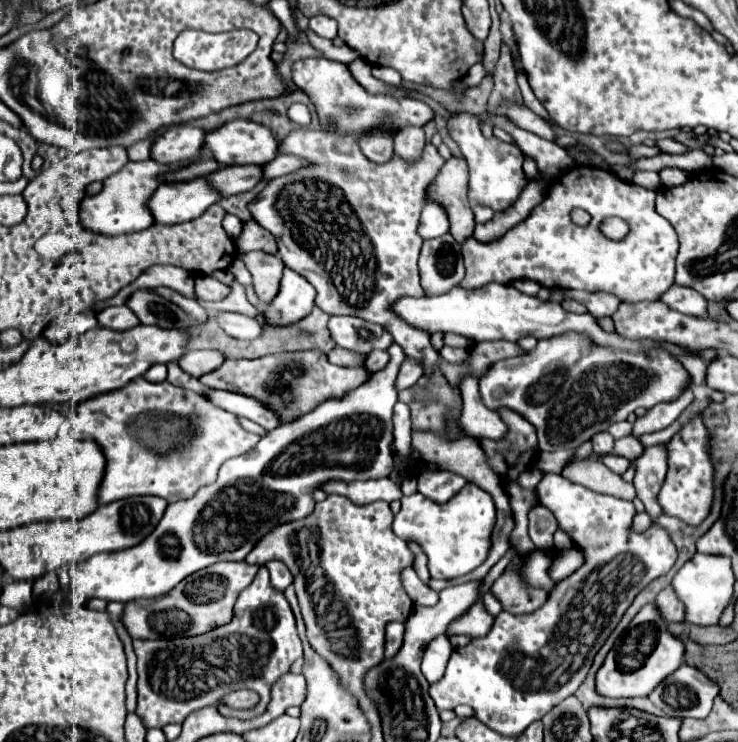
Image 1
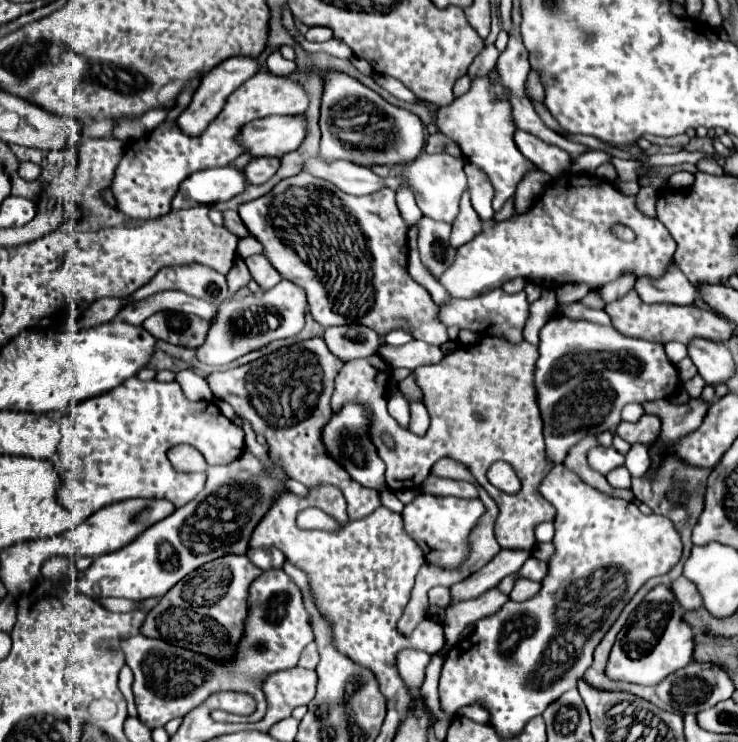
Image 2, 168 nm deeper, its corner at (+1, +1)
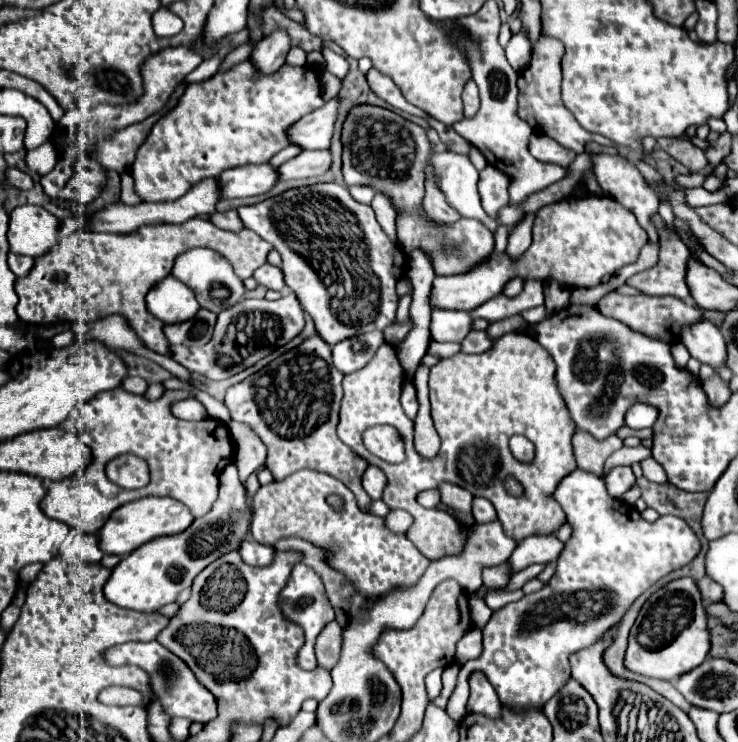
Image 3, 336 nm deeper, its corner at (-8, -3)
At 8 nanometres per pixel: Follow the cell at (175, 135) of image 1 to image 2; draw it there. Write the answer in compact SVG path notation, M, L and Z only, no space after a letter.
M233 56L233 58L223 60L223 64L215 66L213 70L209 70L209 72L203 76L201 86L199 86L197 92L193 94L193 100L191 100L189 108L177 118L177 124L179 124L181 128L185 128L185 132L191 134L191 136L201 134L201 132L209 126L209 122L221 112L221 108L223 108L227 96L229 96L235 88L239 88L239 84L243 84L245 80L249 80L251 76L255 76L255 74L259 72L259 68L261 68L261 66L259 66L257 58L251 58L251 56Z

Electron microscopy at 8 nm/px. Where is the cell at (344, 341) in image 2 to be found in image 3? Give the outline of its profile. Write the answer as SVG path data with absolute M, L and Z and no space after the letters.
M380 330L346 338L332 348L334 364L340 372L352 374L352 372L364 368L372 360L372 356L380 348L380 344L384 344L384 342L386 340Z

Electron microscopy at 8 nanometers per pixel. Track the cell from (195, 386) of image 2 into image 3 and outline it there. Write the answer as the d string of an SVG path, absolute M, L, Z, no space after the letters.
M188 398L188 400L182 400L182 402L174 404L172 414L182 418L182 420L204 420L206 418L206 408L198 400Z

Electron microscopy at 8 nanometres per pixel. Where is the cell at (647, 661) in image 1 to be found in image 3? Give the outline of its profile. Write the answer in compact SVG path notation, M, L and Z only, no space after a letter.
M678 578L654 592L642 606L630 632L624 666L630 672L672 682L684 672L700 666L710 650L706 612L698 586L692 578Z

